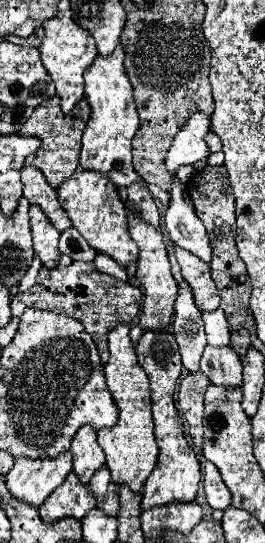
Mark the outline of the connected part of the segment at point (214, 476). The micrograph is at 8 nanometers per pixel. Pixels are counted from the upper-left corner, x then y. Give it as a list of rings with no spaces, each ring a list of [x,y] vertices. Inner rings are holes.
[[[205,462],[205,468],[203,468],[203,486],[205,486],[207,504],[211,508],[225,510],[225,508],[231,506],[231,492],[225,486],[225,482],[221,480],[219,470],[211,462]]]

